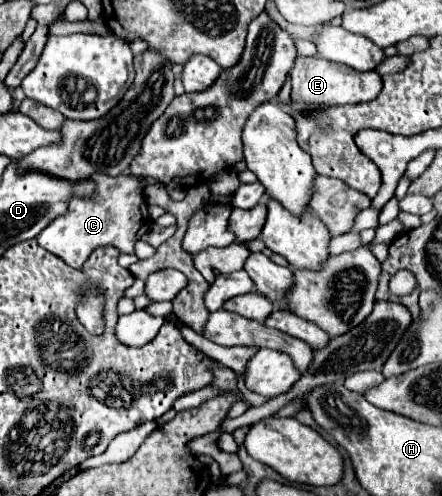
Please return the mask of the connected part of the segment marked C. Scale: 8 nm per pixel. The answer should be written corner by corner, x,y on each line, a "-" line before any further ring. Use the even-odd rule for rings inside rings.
94,173
88,179
96,183
92,199
74,197
68,203
68,211
54,219
38,237
38,245
56,257
64,259
70,267
82,269
82,263
90,257
90,253
98,247
112,245
122,253
134,253
134,243
149,231
151,220
146,215
146,199
144,191
136,177
132,175
102,175

